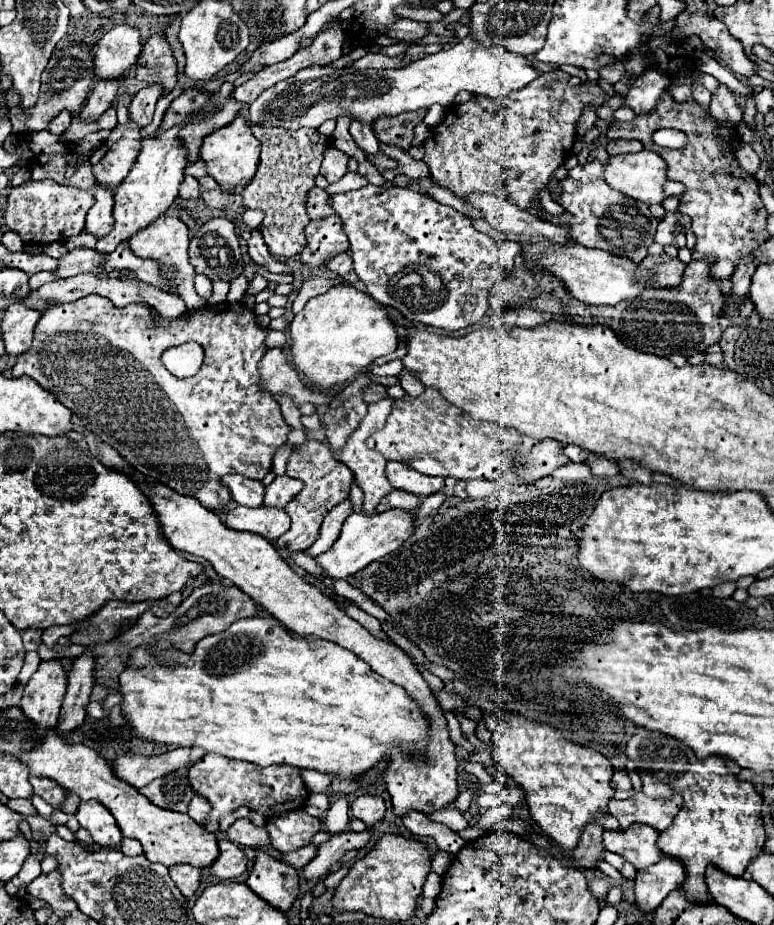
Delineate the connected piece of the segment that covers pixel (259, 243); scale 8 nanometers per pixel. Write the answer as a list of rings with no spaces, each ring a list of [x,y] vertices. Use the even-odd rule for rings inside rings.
[[[259,230],[253,232],[253,236],[249,238],[247,248],[249,248],[249,256],[251,256],[251,260],[253,260],[255,264],[259,264],[259,266],[263,266],[263,268],[267,268],[269,272],[275,274],[292,275],[292,271],[287,265],[277,261],[274,256],[269,254],[269,250],[267,250],[267,246],[265,246]]]

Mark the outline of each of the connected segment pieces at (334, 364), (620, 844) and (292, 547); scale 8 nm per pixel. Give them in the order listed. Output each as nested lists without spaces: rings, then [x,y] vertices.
[[[337,284],[329,292],[311,298],[305,304],[305,308],[289,324],[289,336],[291,336],[291,358],[293,358],[293,364],[311,382],[315,382],[321,390],[347,384],[357,374],[361,374],[375,358],[391,354],[397,348],[397,344],[399,344],[399,334],[397,334],[393,322],[389,320],[389,314],[383,308],[383,304],[379,304],[373,298],[369,298],[369,294],[357,290],[351,284]]]
[[[633,824],[621,832],[611,832],[611,830],[603,832],[605,848],[609,852],[623,856],[637,870],[657,864],[663,858],[661,852],[657,850],[657,838],[659,832],[645,824]]]
[[[305,440],[301,446],[293,448],[293,454],[289,456],[289,464],[287,464],[287,476],[301,480],[305,486],[285,506],[285,512],[291,518],[291,528],[287,534],[283,534],[277,540],[277,546],[285,552],[297,552],[297,550],[307,550],[315,542],[325,514],[345,498],[349,498],[353,472],[349,472],[347,466],[335,462],[335,456],[331,454],[329,446],[317,440]]]

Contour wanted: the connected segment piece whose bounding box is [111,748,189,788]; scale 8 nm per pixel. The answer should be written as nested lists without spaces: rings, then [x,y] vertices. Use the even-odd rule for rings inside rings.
[[[177,748],[159,756],[121,754],[111,762],[111,768],[119,780],[131,784],[133,788],[141,788],[151,780],[187,764],[189,764],[189,748]]]

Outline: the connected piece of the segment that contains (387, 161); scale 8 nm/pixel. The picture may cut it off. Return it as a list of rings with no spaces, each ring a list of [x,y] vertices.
[[[379,150],[379,154],[373,154],[369,156],[369,162],[379,170],[379,172],[385,172],[385,170],[393,170],[397,168],[397,162],[393,158],[389,158],[385,152]]]

